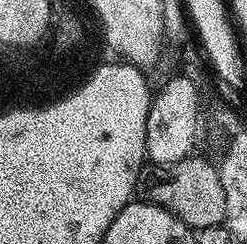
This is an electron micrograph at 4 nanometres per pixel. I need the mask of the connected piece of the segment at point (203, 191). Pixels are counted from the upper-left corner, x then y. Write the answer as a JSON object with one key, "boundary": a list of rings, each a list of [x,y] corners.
{"boundary":[[[190,157],[175,165],[144,166],[139,175],[137,195],[140,200],[155,203],[172,211],[186,227],[217,227],[225,220],[225,189],[221,189],[218,166],[207,159]]]}

